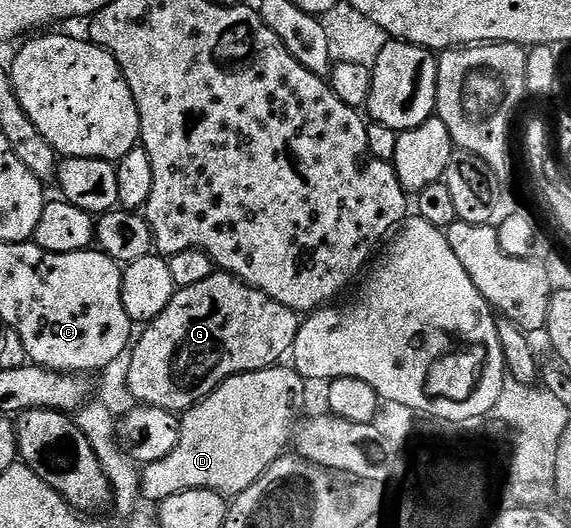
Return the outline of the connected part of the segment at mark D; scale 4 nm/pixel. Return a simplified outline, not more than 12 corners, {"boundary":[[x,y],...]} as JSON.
{"boundary":[[289,366],[227,377],[144,465],[153,506],[237,497],[282,457],[306,381]]}

